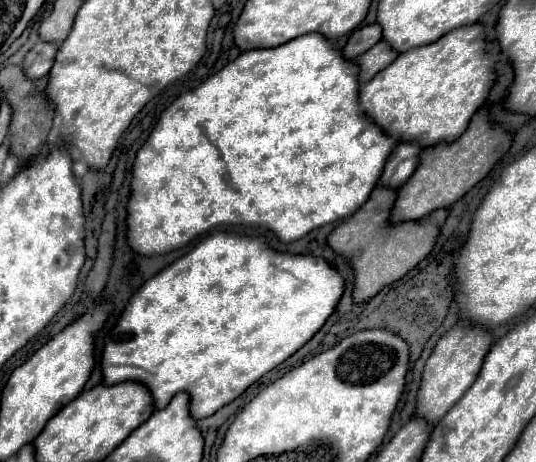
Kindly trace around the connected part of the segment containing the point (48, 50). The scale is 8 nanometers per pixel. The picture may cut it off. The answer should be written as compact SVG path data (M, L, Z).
M46 41L36 43L24 59L24 73L30 79L40 79L42 75L48 75L54 63L56 51L58 51L58 43L46 43Z

